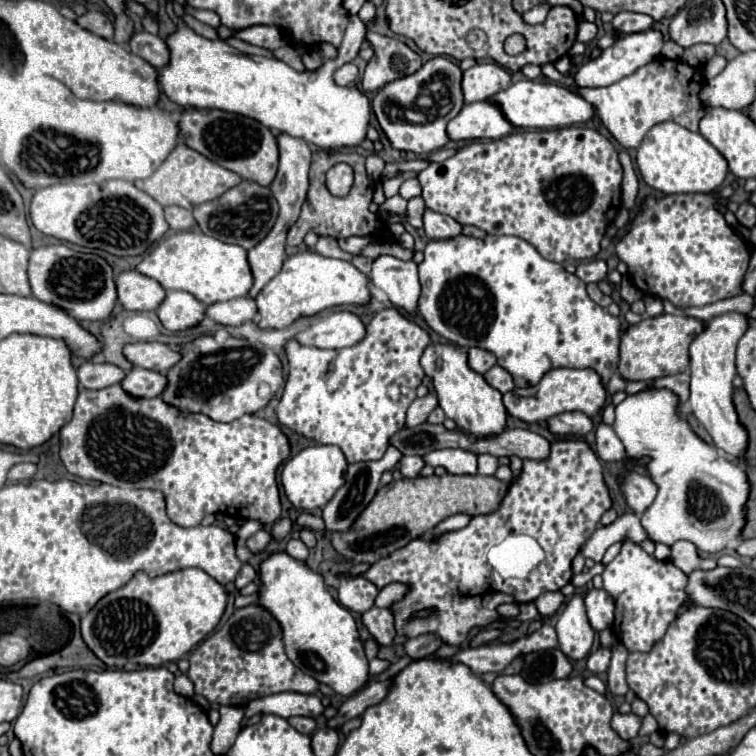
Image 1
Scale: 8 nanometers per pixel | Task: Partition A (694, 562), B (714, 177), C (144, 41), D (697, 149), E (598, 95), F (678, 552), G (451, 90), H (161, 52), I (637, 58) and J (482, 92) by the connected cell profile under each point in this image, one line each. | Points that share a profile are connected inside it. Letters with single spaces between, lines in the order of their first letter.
A F
B D
C H
E
G
I
J

